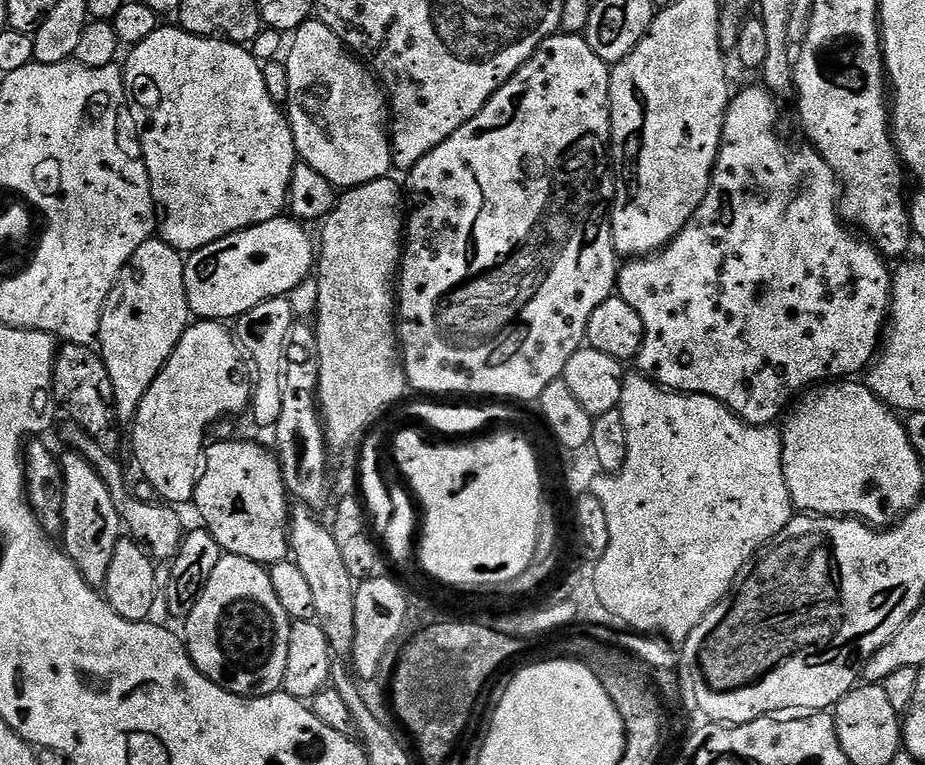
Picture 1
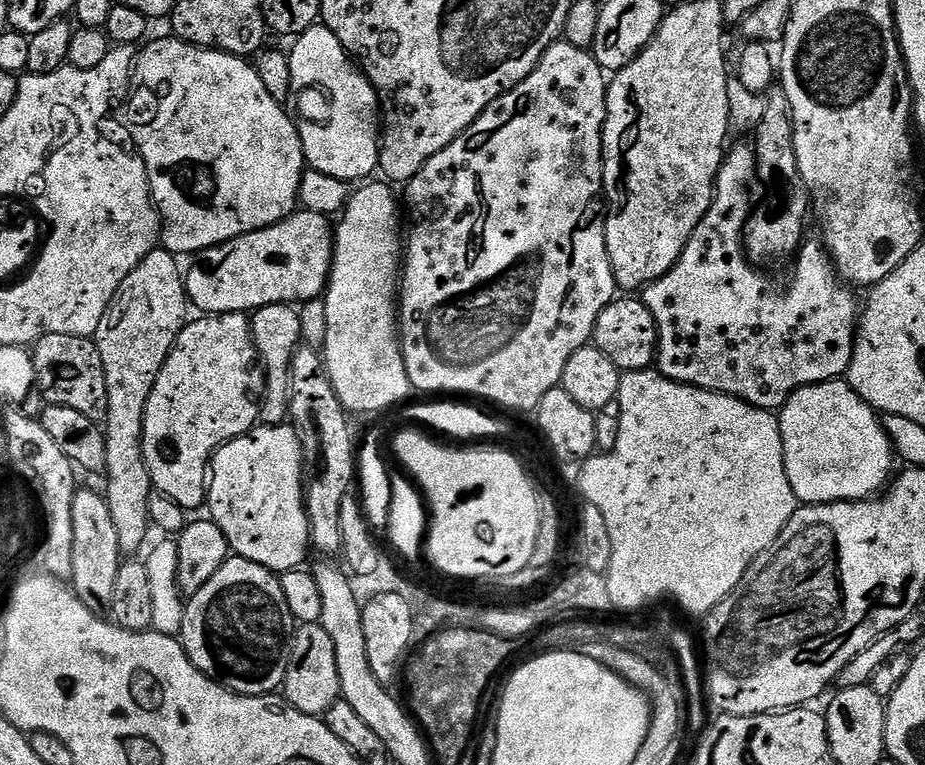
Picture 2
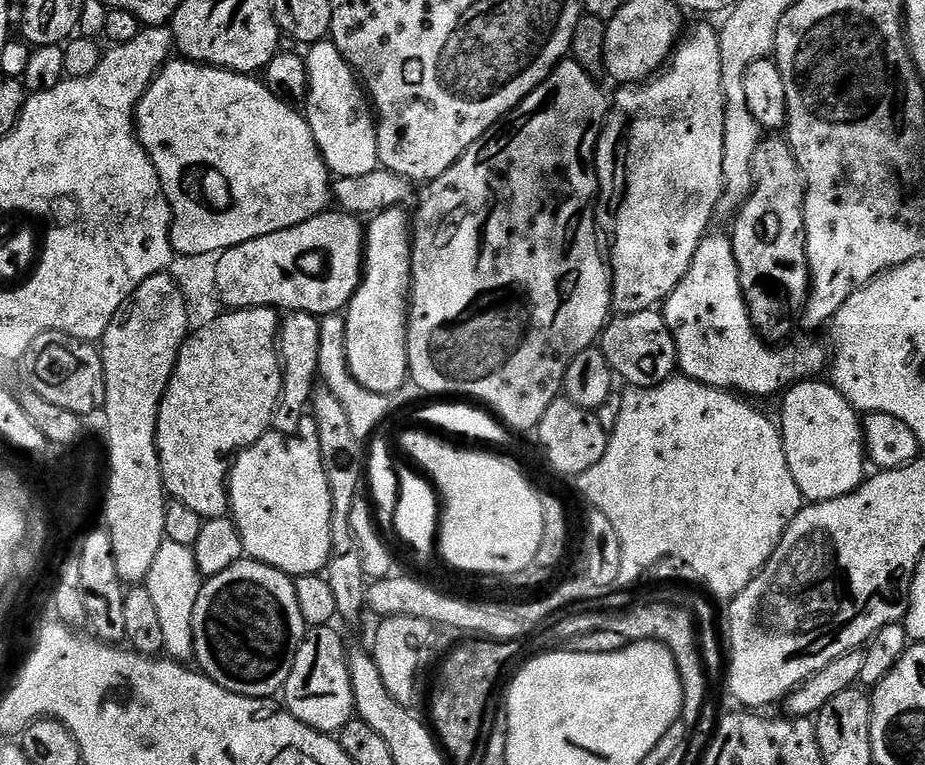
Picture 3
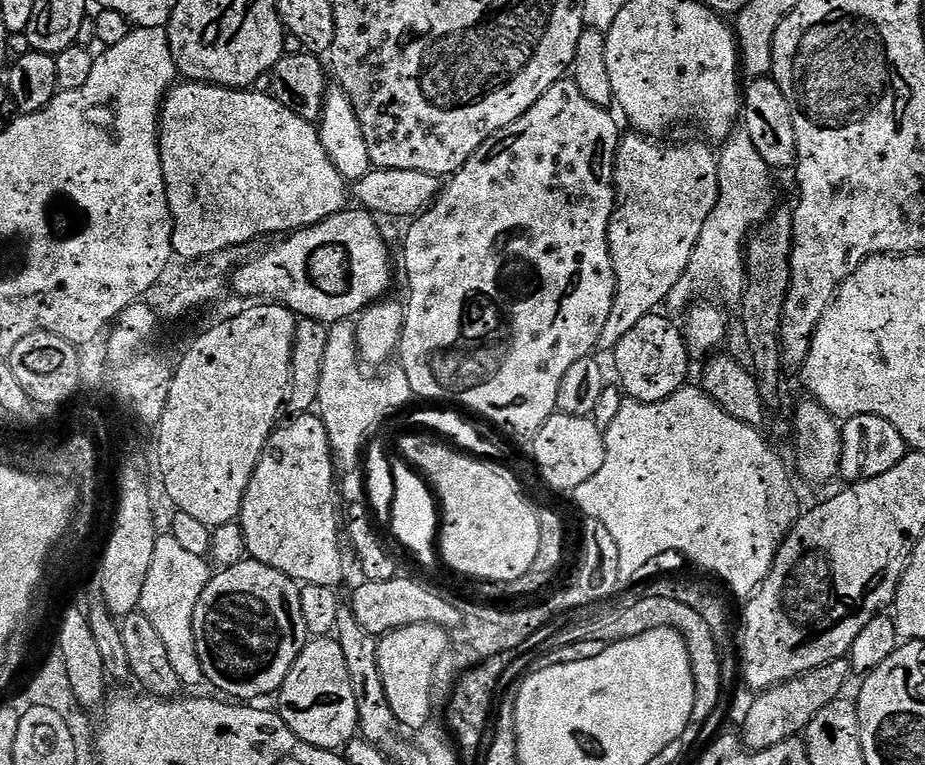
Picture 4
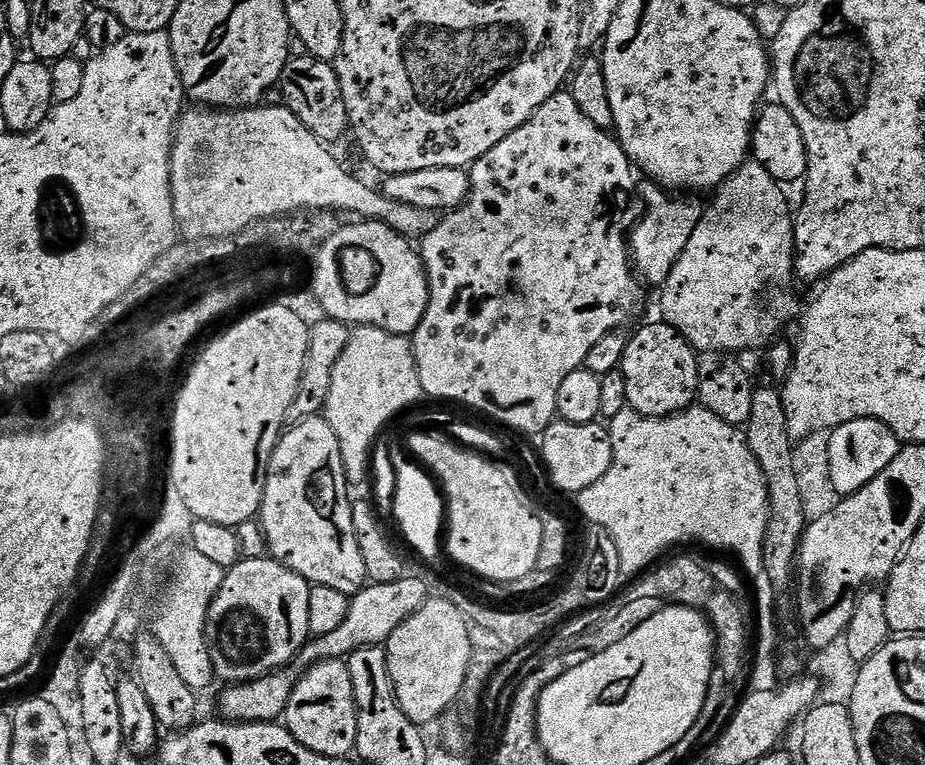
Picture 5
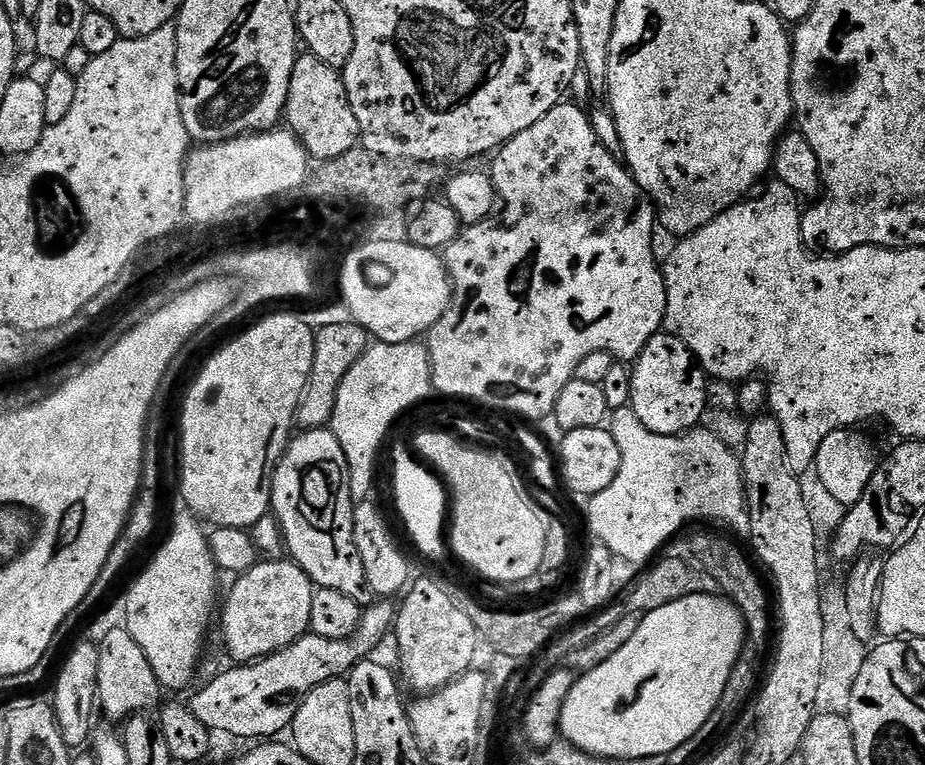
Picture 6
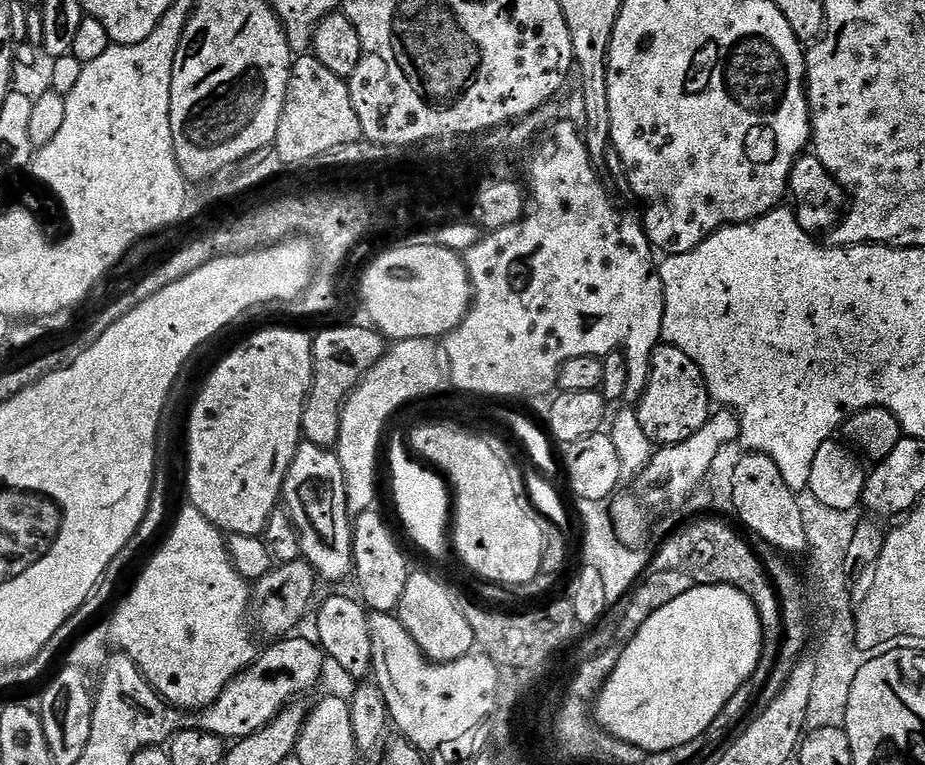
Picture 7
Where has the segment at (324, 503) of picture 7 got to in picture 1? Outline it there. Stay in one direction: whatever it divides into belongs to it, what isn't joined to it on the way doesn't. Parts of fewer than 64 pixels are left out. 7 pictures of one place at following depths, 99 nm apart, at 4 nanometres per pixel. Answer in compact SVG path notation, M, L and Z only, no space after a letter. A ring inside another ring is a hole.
M220 440L217 444L209 443L202 457L202 471L199 473L196 482L196 494L194 497L194 505L200 511L203 527L208 529L208 533L214 538L214 542L218 542L221 553L230 556L241 556L242 558L250 558L255 564L263 564L271 566L279 560L289 559L290 549L288 546L288 522L290 519L290 497L288 489L284 486L284 475L280 469L280 461L271 451L268 452L260 444L251 444L248 440Z

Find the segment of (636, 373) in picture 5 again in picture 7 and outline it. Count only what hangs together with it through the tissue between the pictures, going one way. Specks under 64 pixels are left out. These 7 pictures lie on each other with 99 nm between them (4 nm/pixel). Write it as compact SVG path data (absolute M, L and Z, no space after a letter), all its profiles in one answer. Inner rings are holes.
M661 343L652 356L652 369L650 370L648 385L644 391L644 397L642 397L636 408L636 417L646 434L646 438L656 446L682 443L690 438L692 434L701 430L702 426L706 425L713 408L714 401L708 395L708 387L700 367L686 354L682 354L682 350L678 350L669 344Z

